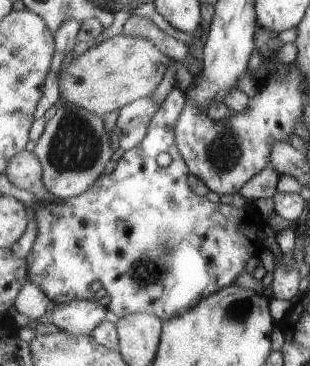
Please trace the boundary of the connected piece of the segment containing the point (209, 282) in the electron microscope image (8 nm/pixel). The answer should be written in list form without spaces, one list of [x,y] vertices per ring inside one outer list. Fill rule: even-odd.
[[[174,86],[152,118],[144,141],[125,152],[116,169],[111,174],[102,175],[87,192],[53,201],[44,199],[44,189],[40,194],[36,193],[40,204],[32,204],[32,207],[39,235],[27,257],[27,279],[39,284],[53,304],[92,300],[93,293],[88,291],[88,286],[100,281],[111,298],[107,308],[118,317],[144,312],[156,314],[165,322],[184,315],[206,297],[234,284],[248,259],[257,256],[259,249],[264,247],[263,241],[258,240],[258,231],[266,221],[260,218],[252,204],[242,208],[216,204],[192,191],[188,183],[191,169],[180,153],[175,132],[187,100],[186,93]],[[162,153],[172,157],[167,167],[158,165]]]

